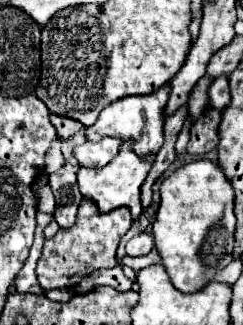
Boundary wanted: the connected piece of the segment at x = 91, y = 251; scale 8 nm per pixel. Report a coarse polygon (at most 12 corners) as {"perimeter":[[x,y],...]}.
{"perimeter":[[82,200],[72,228],[48,238],[36,266],[44,290],[116,266],[130,208]]}

